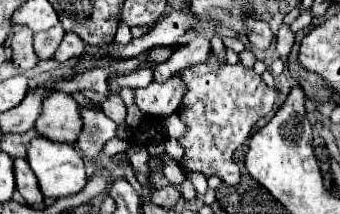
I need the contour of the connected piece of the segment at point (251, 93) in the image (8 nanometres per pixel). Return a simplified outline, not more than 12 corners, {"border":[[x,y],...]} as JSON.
{"border":[[242,64],[182,70],[182,166],[238,184],[232,154],[276,90]]}

